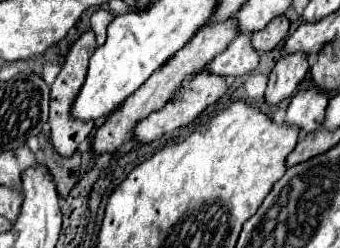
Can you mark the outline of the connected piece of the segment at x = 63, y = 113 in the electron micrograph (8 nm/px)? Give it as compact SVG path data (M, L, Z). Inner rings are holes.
M86 30L70 48L64 64L62 64L62 70L58 74L58 78L54 80L52 88L50 88L50 128L52 128L52 144L56 148L56 152L60 156L72 156L76 152L76 148L90 136L92 128L94 128L94 122L92 120L74 120L70 116L70 108L86 80L86 70L88 70L88 60L92 56L92 52L96 50L96 38L94 38L94 32L92 30Z

